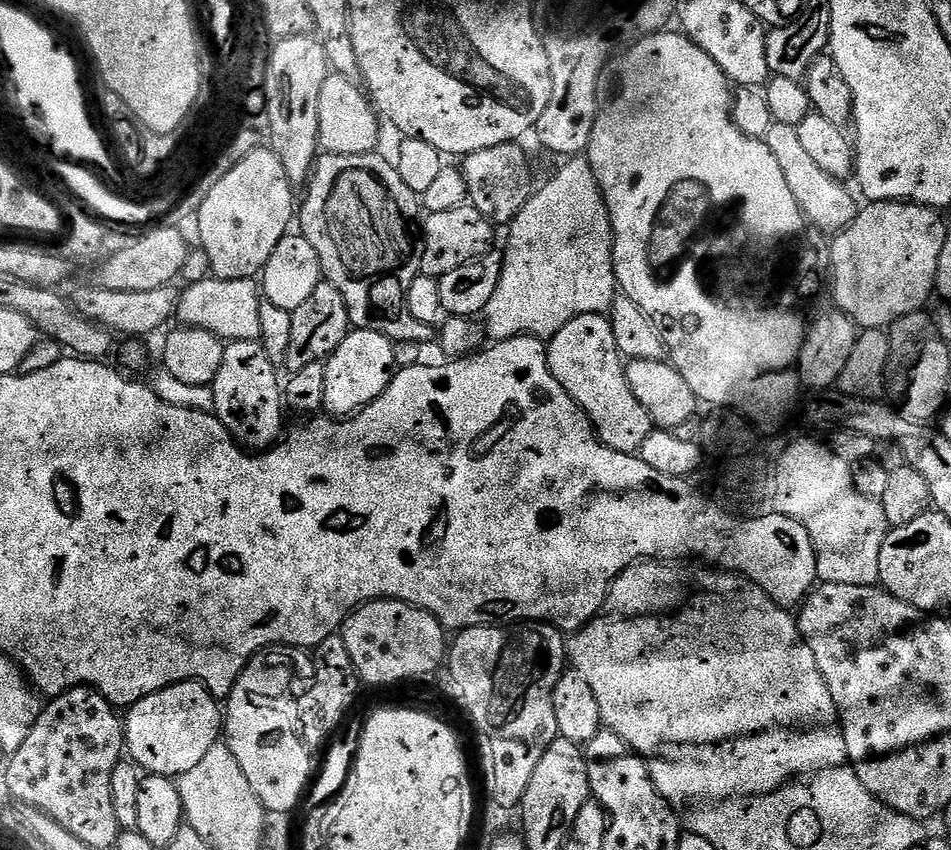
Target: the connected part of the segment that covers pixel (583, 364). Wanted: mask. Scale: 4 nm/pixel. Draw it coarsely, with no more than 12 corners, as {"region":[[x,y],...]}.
{"region":[[604,314],[576,316],[547,349],[562,390],[610,450],[654,425],[630,390]]}

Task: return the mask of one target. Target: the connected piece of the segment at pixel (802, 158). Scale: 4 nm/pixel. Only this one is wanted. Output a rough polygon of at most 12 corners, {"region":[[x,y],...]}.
{"region":[[797,128],[762,139],[805,221],[839,234],[858,203],[843,179],[809,157]]}

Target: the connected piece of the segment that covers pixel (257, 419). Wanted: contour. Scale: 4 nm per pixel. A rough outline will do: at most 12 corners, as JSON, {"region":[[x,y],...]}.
{"region":[[260,340],[225,347],[214,414],[245,449],[285,435],[282,376]]}

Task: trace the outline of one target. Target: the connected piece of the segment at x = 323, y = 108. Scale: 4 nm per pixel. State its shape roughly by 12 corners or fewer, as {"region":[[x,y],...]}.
{"region":[[330,74],[318,98],[320,148],[362,154],[381,117],[357,81]]}

